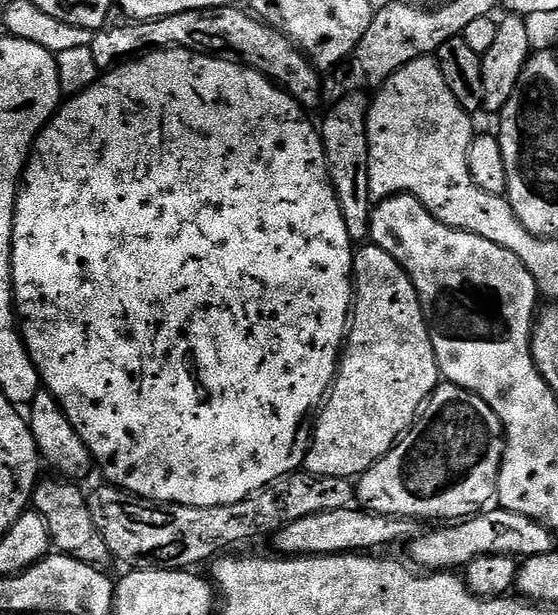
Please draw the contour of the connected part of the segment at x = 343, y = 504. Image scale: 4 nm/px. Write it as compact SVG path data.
M305 472L285 474L272 484L264 484L252 496L244 496L244 500L236 500L236 504L224 504L212 508L196 508L181 506L171 502L148 502L135 494L127 494L117 486L101 484L94 491L89 491L86 503L92 514L92 520L100 536L104 536L104 544L108 544L111 555L115 559L127 562L127 567L135 570L190 570L198 568L201 562L209 563L219 557L229 546L238 546L249 538L258 538L261 534L273 536L280 528L302 520L316 512L336 512L348 510L356 502L356 486L349 478L333 478L332 476L316 476Z

